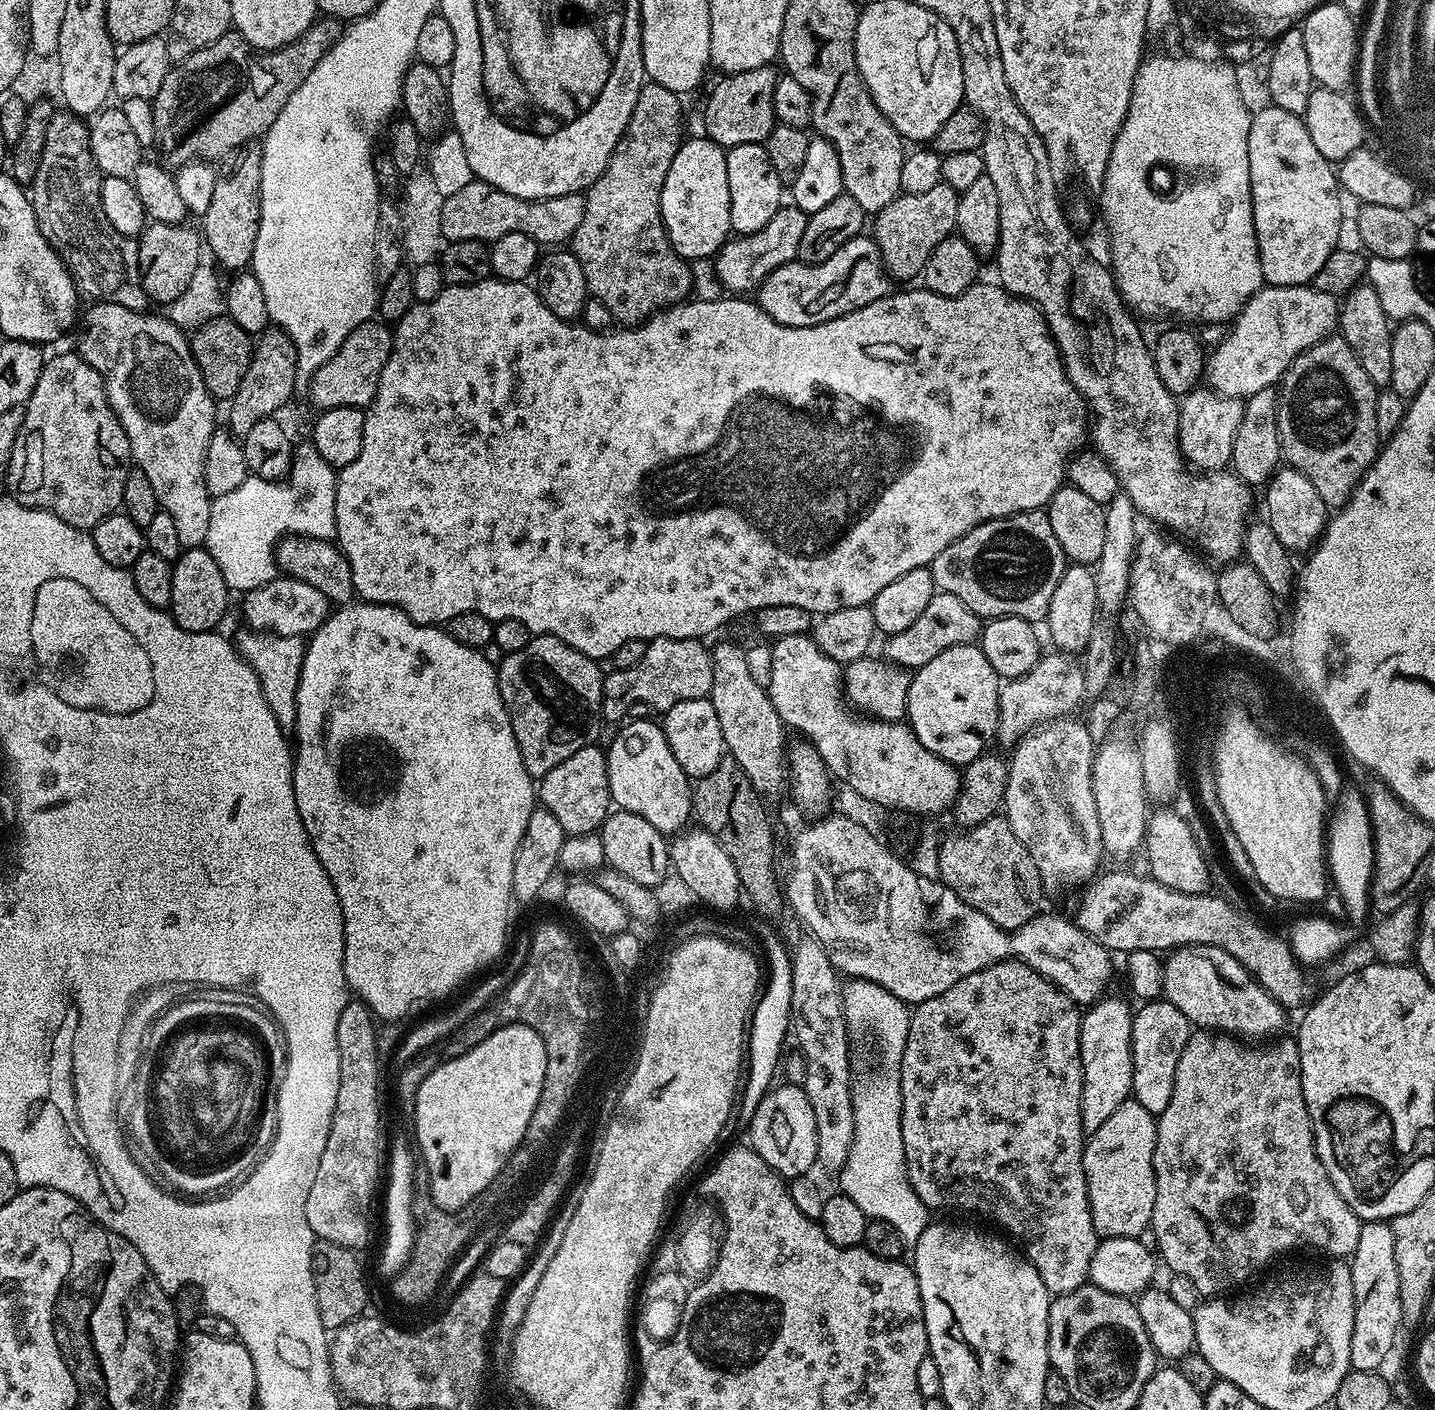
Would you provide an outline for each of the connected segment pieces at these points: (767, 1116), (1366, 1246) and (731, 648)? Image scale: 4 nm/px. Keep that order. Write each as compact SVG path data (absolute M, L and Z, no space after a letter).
M780 1082L769 1087L748 1121L746 1136L752 1139L750 1147L781 1176L791 1178L813 1171L817 1146L815 1114L801 1085Z
M1364 1222L1360 1225L1358 1246L1350 1257L1354 1282L1354 1335L1350 1337L1351 1370L1383 1369L1400 1328L1398 1270L1394 1266L1394 1240L1391 1223Z
M724 640L721 644L711 645L710 651L714 674L710 699L714 710L718 710L718 726L722 726L724 747L731 759L742 766L757 792L772 792L779 786L780 779L786 776L786 725L778 718L778 710L774 710L765 685L756 681L747 654L738 645Z

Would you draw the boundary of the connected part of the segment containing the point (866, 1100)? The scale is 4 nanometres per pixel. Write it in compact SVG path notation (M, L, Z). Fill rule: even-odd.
M852 978L843 985L844 1024L851 1039L861 1048L860 1057L854 1060L854 1075L851 1077L853 1108L853 1138L849 1147L847 1164L838 1173L839 1191L849 1196L873 1221L885 1220L908 1246L914 1246L922 1230L930 1223L930 1209L918 1198L908 1177L906 1150L902 1142L902 1090L900 1089L900 1063L906 1050L909 1005L894 995L889 988L867 978Z

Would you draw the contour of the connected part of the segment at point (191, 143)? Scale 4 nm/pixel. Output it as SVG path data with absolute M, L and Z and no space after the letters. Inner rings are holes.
M317 22L293 44L263 54L253 54L248 43L241 40L239 35L229 34L179 61L175 66L169 67L162 82L162 90L158 90L158 94L152 99L155 151L160 151L164 156L169 155L169 161L167 160L169 165L183 166L201 158L212 158L208 156L214 155L216 148L236 150L245 142L263 137L274 122L274 118L278 118L282 106L286 106L290 94L298 90L302 79L300 56L309 56L309 61L315 62L323 55L324 49L331 47L337 39L337 29L332 29L333 25L328 24Z

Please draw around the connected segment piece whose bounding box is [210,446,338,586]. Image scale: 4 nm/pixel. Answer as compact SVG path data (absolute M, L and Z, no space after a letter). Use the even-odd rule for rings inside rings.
M305 446L301 452L299 449L292 462L292 485L289 482L263 480L260 476L249 474L242 486L230 490L230 494L213 499L210 536L213 541L216 539L220 543L219 555L225 561L236 560L238 583L259 586L277 579L274 549L285 530L308 538L313 536L316 542L328 542L335 537L337 475L337 469L326 463L315 448Z

